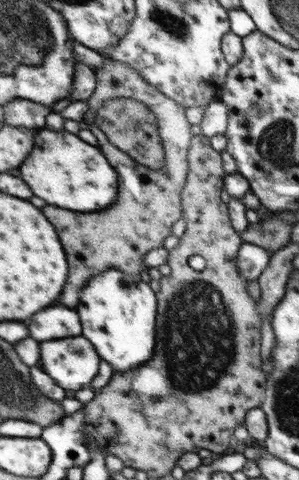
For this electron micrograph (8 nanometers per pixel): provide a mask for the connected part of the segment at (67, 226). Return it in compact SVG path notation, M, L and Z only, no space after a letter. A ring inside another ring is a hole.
M106 59L102 68L96 71L97 86L94 95L88 102L88 114L84 116L84 125L100 143L100 149L106 153L110 163L117 169L122 179L122 193L118 195L118 205L110 205L106 211L98 213L74 213L54 205L46 205L44 213L54 221L62 243L90 243L90 245L66 245L66 253L70 257L70 281L66 285L66 293L62 293L62 301L68 307L76 307L80 303L82 289L93 277L107 269L122 270L133 279L140 279L140 270L145 269L143 259L146 251L160 248L163 241L170 235L170 225L180 217L181 201L178 197L185 184L186 149L191 143L190 123L185 117L185 108L166 98L160 90L141 77L136 69L128 67L121 61ZM126 97L144 104L153 114L161 145L164 149L164 171L150 171L150 168L136 164L136 161L116 144L110 141L106 133L96 125L96 116L100 108L110 99Z

